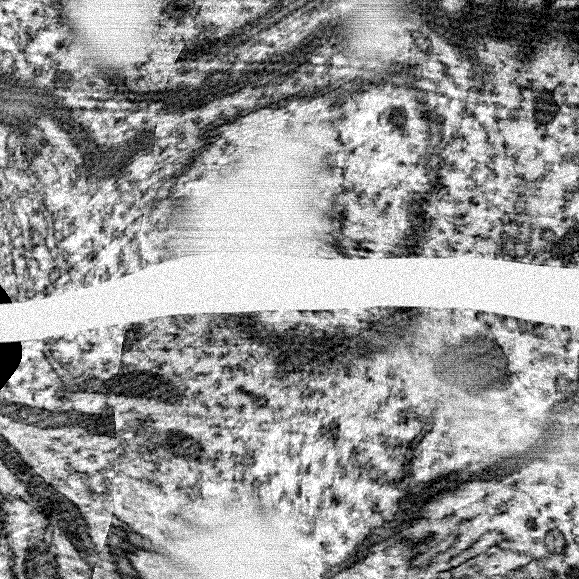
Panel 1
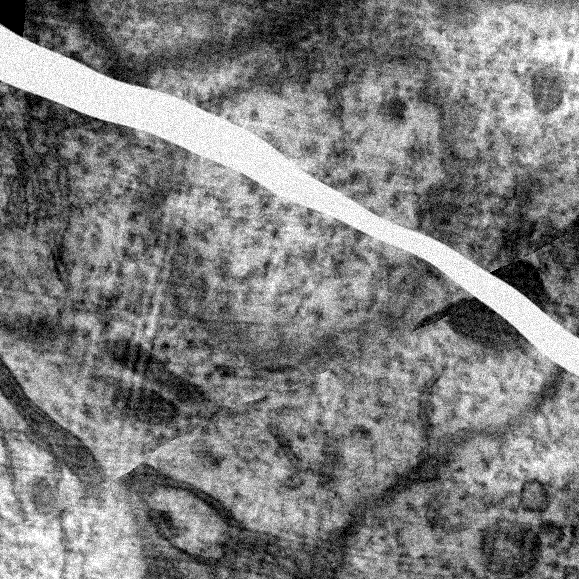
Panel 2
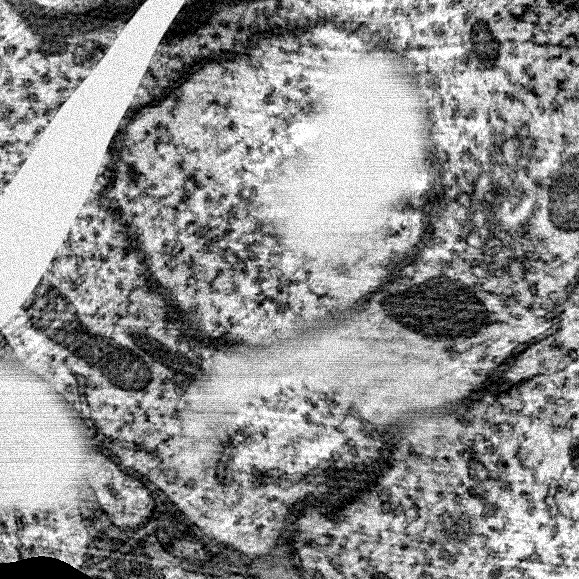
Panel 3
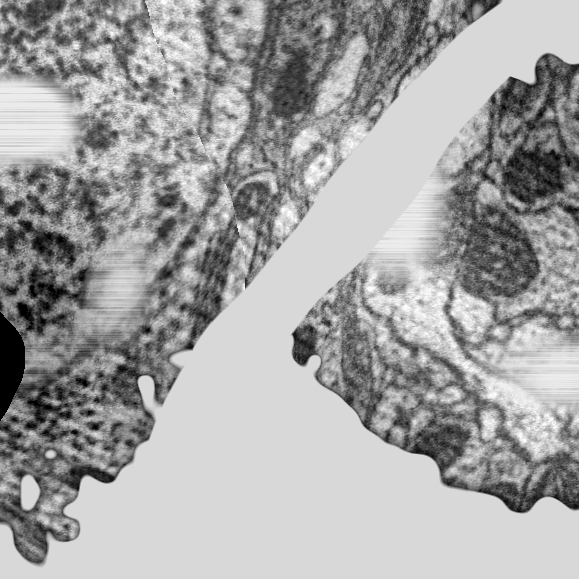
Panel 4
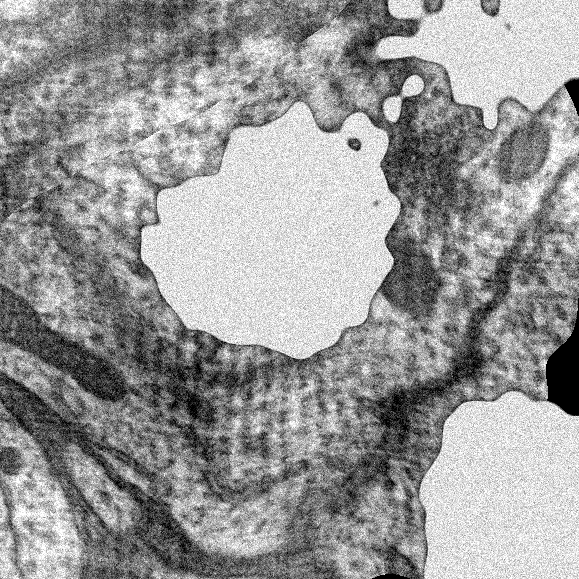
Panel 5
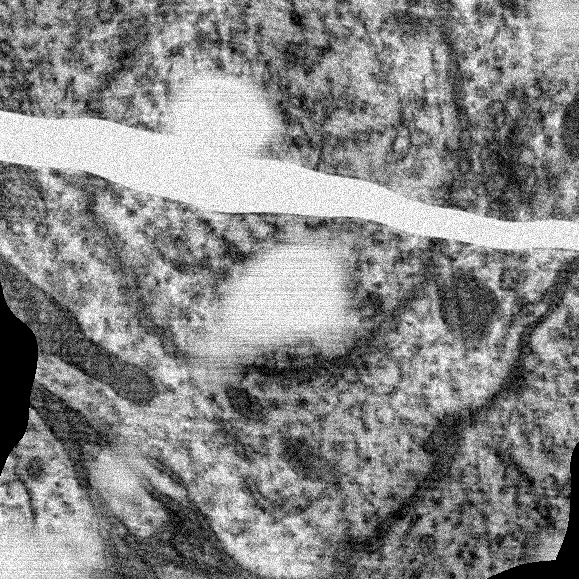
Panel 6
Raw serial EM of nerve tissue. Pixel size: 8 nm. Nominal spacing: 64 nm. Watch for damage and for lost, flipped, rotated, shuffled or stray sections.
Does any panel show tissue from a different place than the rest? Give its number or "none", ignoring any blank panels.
4

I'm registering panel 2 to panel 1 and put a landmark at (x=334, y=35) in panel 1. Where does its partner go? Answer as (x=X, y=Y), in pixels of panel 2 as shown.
(x=324, y=24)

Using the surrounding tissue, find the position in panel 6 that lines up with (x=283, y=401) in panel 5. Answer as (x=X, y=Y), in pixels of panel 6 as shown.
(x=324, y=403)

